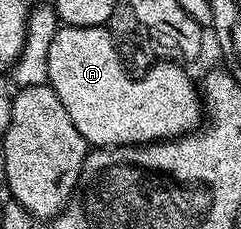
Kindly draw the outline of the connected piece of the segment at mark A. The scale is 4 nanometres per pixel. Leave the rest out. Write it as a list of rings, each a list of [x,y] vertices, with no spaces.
[[[59,26],[48,49],[48,85],[68,109],[72,125],[94,147],[156,143],[189,135],[203,122],[204,103],[185,66],[159,61],[143,79],[129,79],[114,39],[105,26]]]

